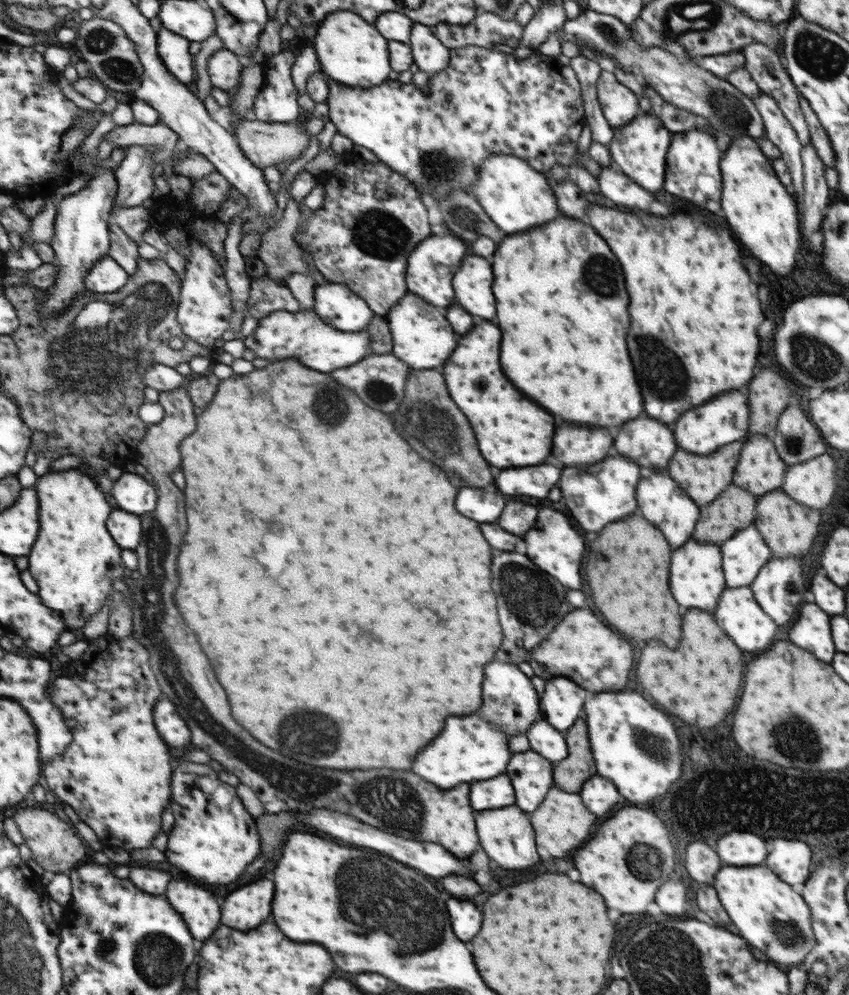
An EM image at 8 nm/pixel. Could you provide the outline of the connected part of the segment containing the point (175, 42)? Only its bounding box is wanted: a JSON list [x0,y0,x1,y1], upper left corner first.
[158,28,196,85]

